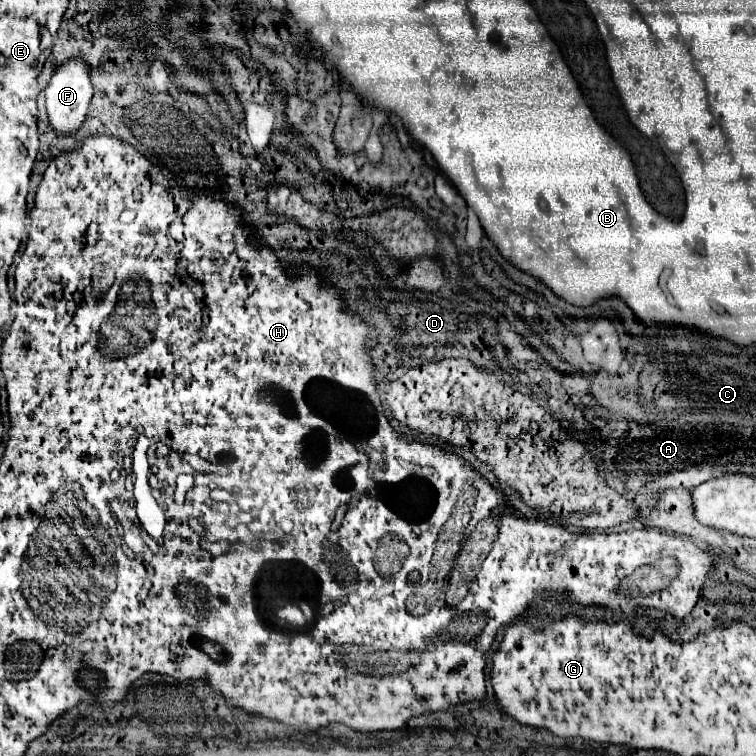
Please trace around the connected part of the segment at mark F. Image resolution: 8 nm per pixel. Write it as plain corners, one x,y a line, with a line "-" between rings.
71,59
69,63
65,63
53,77
51,83
45,89
45,99
47,99
47,115
49,115
49,127
61,135
61,137
69,137
73,133
79,131
79,127
85,121
87,115
87,107
89,101
93,97
93,87
89,83
89,71
85,61
81,59

